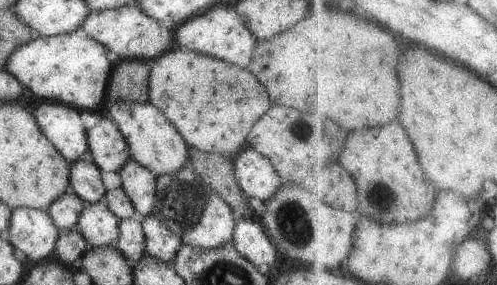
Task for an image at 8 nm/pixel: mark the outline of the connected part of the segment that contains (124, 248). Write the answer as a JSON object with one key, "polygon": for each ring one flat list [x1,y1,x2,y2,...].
{"polygon":[[139,218,121,220,118,231,120,231,120,235,118,235,114,247,134,265,138,259,142,259,146,254,146,238]]}

